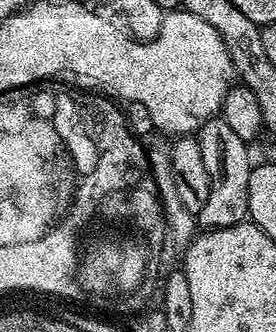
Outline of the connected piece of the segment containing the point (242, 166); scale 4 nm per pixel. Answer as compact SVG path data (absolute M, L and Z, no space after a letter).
M222 116L211 118L195 135L198 148L202 148L202 160L206 163L206 172L210 172L210 197L206 204L195 214L195 220L204 230L217 230L218 228L230 228L234 224L245 221L248 218L248 201L250 200L250 172L254 165L254 159L248 155L249 143L244 142L230 129L230 124Z

